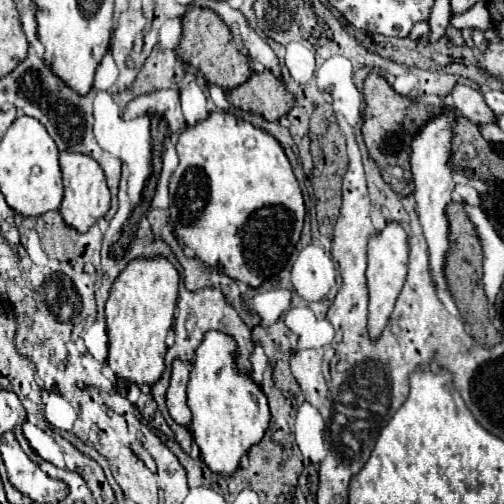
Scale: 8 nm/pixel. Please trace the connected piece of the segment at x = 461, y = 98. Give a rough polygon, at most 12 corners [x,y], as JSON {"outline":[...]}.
{"outline":[[458,84],[454,108],[474,124],[496,124],[480,90]]}

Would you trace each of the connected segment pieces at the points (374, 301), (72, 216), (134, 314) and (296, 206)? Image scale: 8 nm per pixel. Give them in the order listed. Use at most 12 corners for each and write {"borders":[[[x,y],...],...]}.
{"borders":[[[388,222],[368,240],[368,332],[388,324],[408,270],[408,234]],[[60,152],[68,226],[86,232],[110,208],[94,158]],[[136,258],[106,302],[108,366],[128,384],[164,372],[180,274]],[[228,112],[182,128],[170,226],[258,288],[306,214],[272,134]]]}

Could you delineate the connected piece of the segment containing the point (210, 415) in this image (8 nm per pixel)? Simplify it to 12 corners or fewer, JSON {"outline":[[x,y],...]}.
{"outline":[[206,332],[188,382],[190,428],[226,476],[270,422],[230,334]]}

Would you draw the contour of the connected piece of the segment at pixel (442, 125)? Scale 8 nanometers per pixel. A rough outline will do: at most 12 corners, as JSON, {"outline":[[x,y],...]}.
{"outline":[[454,110],[412,140],[416,212],[434,282],[448,290],[446,206]]}

